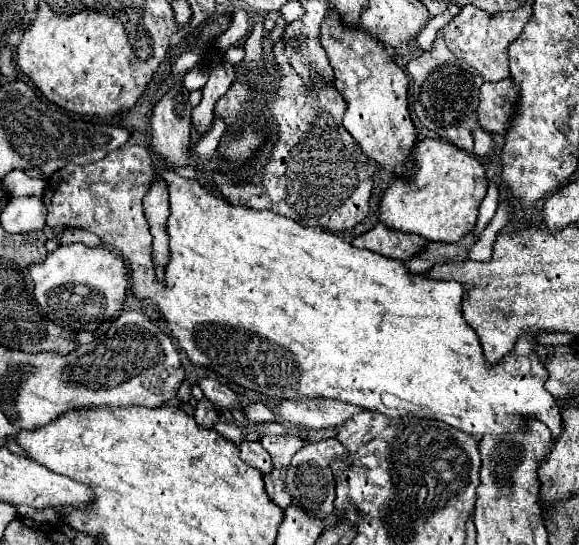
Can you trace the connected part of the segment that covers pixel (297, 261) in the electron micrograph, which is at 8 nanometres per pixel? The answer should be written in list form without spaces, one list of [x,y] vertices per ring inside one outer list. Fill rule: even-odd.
[[[134,133],[134,139],[128,141],[124,147],[110,151],[104,159],[90,163],[90,165],[66,165],[60,171],[56,171],[48,183],[46,183],[46,191],[42,195],[42,201],[48,209],[48,217],[46,217],[46,225],[56,229],[56,231],[64,231],[70,227],[78,227],[78,229],[86,229],[94,235],[98,235],[104,243],[106,249],[116,249],[116,253],[120,253],[124,257],[124,263],[128,267],[128,279],[130,279],[130,293],[142,301],[146,307],[156,309],[166,325],[170,327],[172,337],[178,341],[178,345],[186,351],[188,359],[194,365],[202,365],[208,367],[216,373],[220,373],[222,377],[226,377],[228,381],[242,385],[246,389],[270,395],[274,399],[298,399],[298,397],[330,397],[330,399],[338,399],[344,403],[352,403],[358,405],[362,409],[370,409],[370,411],[380,411],[388,417],[406,417],[406,415],[414,415],[414,417],[430,417],[436,421],[444,421],[446,425],[452,425],[460,431],[466,431],[474,437],[482,437],[482,435],[500,435],[500,433],[514,433],[516,429],[522,427],[522,415],[528,415],[542,423],[548,425],[548,429],[552,431],[554,437],[560,435],[562,429],[562,417],[560,417],[560,403],[546,391],[544,383],[548,379],[548,373],[544,369],[544,365],[538,361],[538,355],[534,351],[532,341],[528,341],[528,337],[520,337],[520,341],[516,341],[516,349],[512,349],[510,355],[506,355],[500,363],[496,365],[488,365],[482,359],[482,345],[478,341],[478,335],[472,331],[472,327],[464,321],[462,311],[460,311],[460,301],[462,301],[462,285],[458,281],[434,281],[428,277],[420,277],[420,275],[410,275],[408,269],[404,269],[402,261],[396,259],[388,259],[382,257],[374,251],[366,251],[366,249],[356,249],[350,243],[346,243],[344,239],[340,239],[338,235],[332,235],[328,231],[324,231],[322,227],[302,227],[296,221],[292,221],[290,217],[272,213],[272,211],[256,211],[244,205],[232,205],[226,199],[222,199],[218,193],[208,191],[206,187],[202,187],[198,181],[194,179],[184,179],[178,177],[176,173],[172,173],[170,169],[166,169],[164,165],[156,165],[154,167],[154,153],[152,147],[148,143],[148,137],[144,133]],[[154,177],[162,177],[166,181],[166,187],[170,191],[170,217],[168,217],[168,235],[170,235],[170,261],[164,267],[164,281],[156,279],[156,265],[154,265],[154,257],[152,257],[152,235],[150,235],[150,225],[146,223],[146,215],[144,215],[144,207],[142,207],[142,197],[150,191]]]

